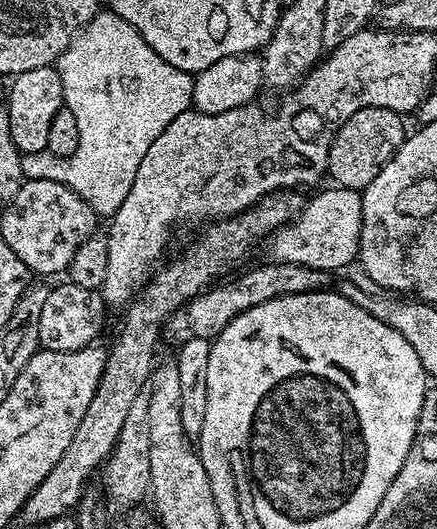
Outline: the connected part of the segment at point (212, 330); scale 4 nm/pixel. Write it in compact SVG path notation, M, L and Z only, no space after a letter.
M266 262L259 264L258 267L251 268L250 271L242 270L237 273L242 273L242 275L234 274L232 276L234 279L230 283L222 282L220 285L213 285L202 290L201 294L190 299L185 306L180 307L165 322L164 338L166 340L168 338L174 339L174 344L177 345L185 343L191 338L212 340L231 321L235 321L235 317L239 317L239 313L247 313L247 309L255 309L255 305L263 305L263 301L275 301L279 297L319 291L330 286L331 275L328 271L304 267L301 264Z

